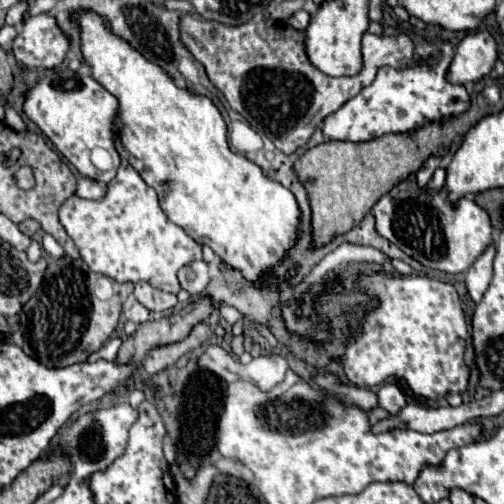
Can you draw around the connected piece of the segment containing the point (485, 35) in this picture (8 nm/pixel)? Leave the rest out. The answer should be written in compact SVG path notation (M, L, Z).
M470 32L456 48L454 60L446 72L452 84L478 82L492 72L496 62L496 42L490 32Z

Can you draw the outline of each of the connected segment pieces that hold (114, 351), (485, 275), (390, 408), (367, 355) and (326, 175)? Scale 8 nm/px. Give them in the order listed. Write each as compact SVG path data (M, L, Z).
M110 338L98 352L94 352L88 360L104 360L108 362L113 362L115 361L116 357L118 356L118 348L120 348L122 344L122 340L120 338Z
M488 246L486 252L470 266L464 284L468 290L468 296L478 304L478 300L482 300L486 288L490 286L492 280L492 262L494 262L494 246Z
M394 384L382 386L382 388L376 392L376 396L378 396L378 406L384 408L390 418L398 416L398 412L406 406L406 396L404 396L404 394L398 390L398 386L394 386Z
M360 276L360 286L380 298L380 308L374 310L364 324L362 336L348 346L344 356L344 372L356 386L380 386L388 376L404 378L416 396L442 398L446 392L464 392L468 386L468 368L464 364L466 320L460 308L458 294L452 284L432 280L428 276Z
M474 102L470 106L470 110L466 110L464 114L460 114L460 118L456 118L454 122L450 122L448 126L442 126L442 122L430 122L420 126L414 132L406 132L406 134L384 134L380 138L374 138L370 142L336 142L336 140L328 140L322 142L314 148L310 148L298 162L296 162L296 172L302 184L306 184L308 196L310 196L310 206L312 206L312 230L314 230L314 244L322 246L326 244L332 236L348 232L350 228L354 228L356 224L362 222L362 218L366 216L366 212L386 194L390 192L390 188L394 188L396 184L400 184L402 180L406 180L410 174L416 174L418 168L422 168L422 164L430 158L430 156L446 156L452 144L454 136L462 136L466 134L468 128L472 128L486 112L490 112L490 108L478 108Z

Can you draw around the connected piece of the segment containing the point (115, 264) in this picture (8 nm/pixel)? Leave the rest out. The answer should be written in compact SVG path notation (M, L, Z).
M122 160L116 178L108 184L108 194L102 200L70 196L62 202L58 218L88 268L116 282L136 284L144 280L158 290L178 294L178 270L194 260L202 260L202 246L168 220L154 188L150 188L126 160Z

